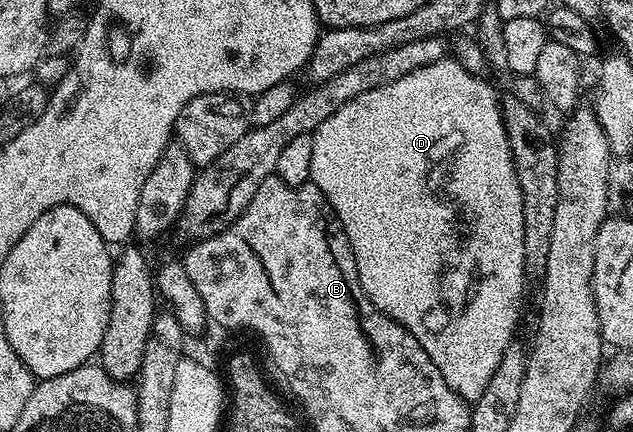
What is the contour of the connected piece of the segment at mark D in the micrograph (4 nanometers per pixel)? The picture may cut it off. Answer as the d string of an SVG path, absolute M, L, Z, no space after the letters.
M446 58L431 62L431 66L423 66L411 74L403 74L403 78L395 78L395 82L359 94L359 98L351 98L351 102L335 110L335 114L331 114L331 118L327 118L327 122L323 122L311 134L313 145L309 179L333 207L333 212L345 231L345 237L353 247L359 282L367 298L380 312L404 326L416 338L419 346L427 350L429 356L439 358L443 378L469 402L476 400L487 382L491 382L491 374L495 374L495 366L499 366L503 350L514 343L517 311L521 308L521 295L524 294L527 283L523 254L523 202L520 199L519 178L515 174L505 119L501 116L501 105L498 97L493 97L492 86L485 80L487 79L480 75L469 73L456 59Z

